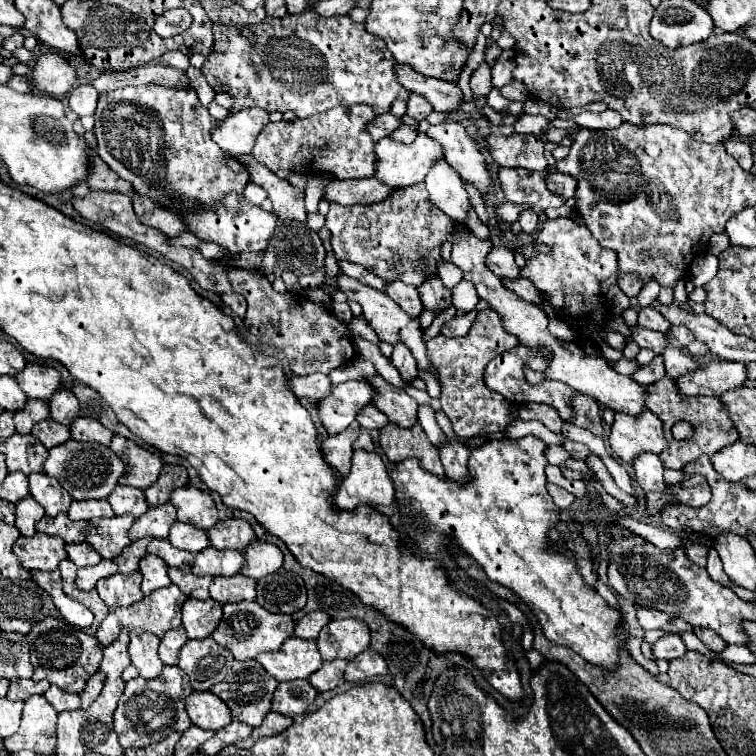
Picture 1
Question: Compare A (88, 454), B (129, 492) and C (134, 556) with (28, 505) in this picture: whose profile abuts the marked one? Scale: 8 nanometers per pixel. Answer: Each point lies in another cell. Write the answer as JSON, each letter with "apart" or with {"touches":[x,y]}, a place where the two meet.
{"A":"apart","B":"apart","C":"apart"}

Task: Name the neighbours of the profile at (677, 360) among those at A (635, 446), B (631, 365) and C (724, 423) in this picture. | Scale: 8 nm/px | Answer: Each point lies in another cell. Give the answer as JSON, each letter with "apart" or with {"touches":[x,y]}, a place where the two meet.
{"A":"apart","B":"apart","C":{"touches":[669,375]}}

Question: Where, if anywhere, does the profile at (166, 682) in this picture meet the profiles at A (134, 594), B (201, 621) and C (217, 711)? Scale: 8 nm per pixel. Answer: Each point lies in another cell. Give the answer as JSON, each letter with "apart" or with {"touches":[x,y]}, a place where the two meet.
{"A":"apart","B":"apart","C":{"touches":[186,708]}}

